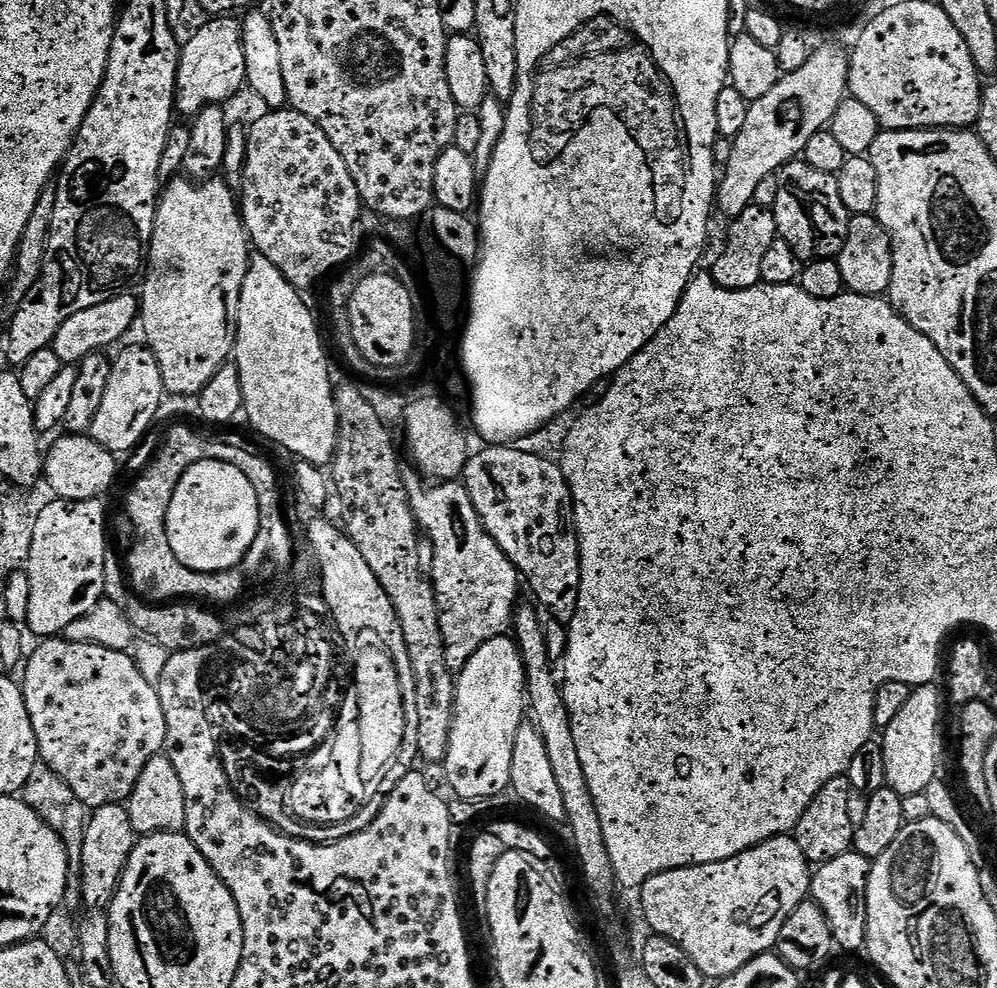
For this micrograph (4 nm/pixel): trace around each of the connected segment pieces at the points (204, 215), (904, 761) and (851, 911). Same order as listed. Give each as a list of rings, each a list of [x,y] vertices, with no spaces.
[[[177,178],[175,180],[167,181],[166,187],[160,193],[160,199],[156,206],[156,221],[154,222],[154,234],[152,235],[151,244],[147,245],[146,248],[146,277],[148,276],[148,281],[144,284],[144,296],[142,295],[142,323],[144,325],[144,329],[146,330],[146,334],[148,335],[148,343],[147,347],[152,349],[152,352],[158,358],[158,366],[162,370],[162,378],[164,379],[164,387],[167,389],[169,393],[172,392],[176,396],[192,396],[195,397],[199,394],[211,380],[214,378],[216,374],[218,374],[218,370],[224,364],[229,363],[233,359],[234,353],[236,351],[236,319],[238,318],[238,306],[240,305],[240,295],[242,294],[242,290],[246,286],[246,281],[244,280],[248,276],[248,252],[250,253],[250,241],[248,238],[248,231],[244,228],[244,218],[240,215],[240,210],[238,207],[238,196],[237,193],[232,193],[230,189],[228,189],[228,184],[224,180],[204,180],[201,184],[195,184],[192,180],[184,180],[185,178]]]
[[[920,686],[912,691],[910,702],[906,702],[906,706],[902,706],[901,712],[895,716],[894,722],[883,729],[882,743],[886,754],[888,787],[903,797],[926,792],[927,787],[938,778],[939,772],[936,771],[940,768],[940,692],[936,686]]]
[[[854,850],[830,858],[830,862],[819,865],[812,873],[811,899],[822,906],[839,951],[856,952],[859,948],[861,951],[866,945],[866,890],[871,873],[872,861]]]

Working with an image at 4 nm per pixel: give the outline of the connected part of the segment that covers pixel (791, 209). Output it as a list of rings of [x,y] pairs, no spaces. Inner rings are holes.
[[[802,158],[783,164],[774,177],[776,201],[770,204],[776,219],[779,239],[785,240],[801,262],[830,260],[839,257],[846,242],[850,214],[842,206],[835,176],[826,170],[814,170]]]

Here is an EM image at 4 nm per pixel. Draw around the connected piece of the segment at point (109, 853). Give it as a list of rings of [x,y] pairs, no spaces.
[[[111,804],[95,809],[89,815],[86,838],[82,842],[82,854],[78,865],[80,899],[89,913],[104,912],[112,907],[112,900],[120,888],[120,879],[134,850],[138,833],[124,804]]]

